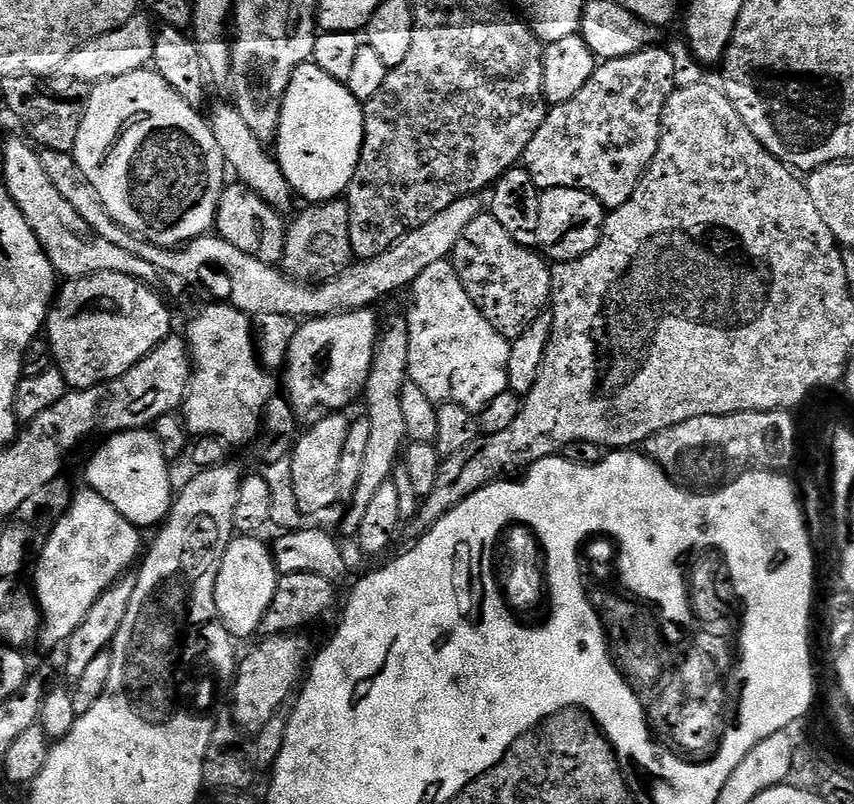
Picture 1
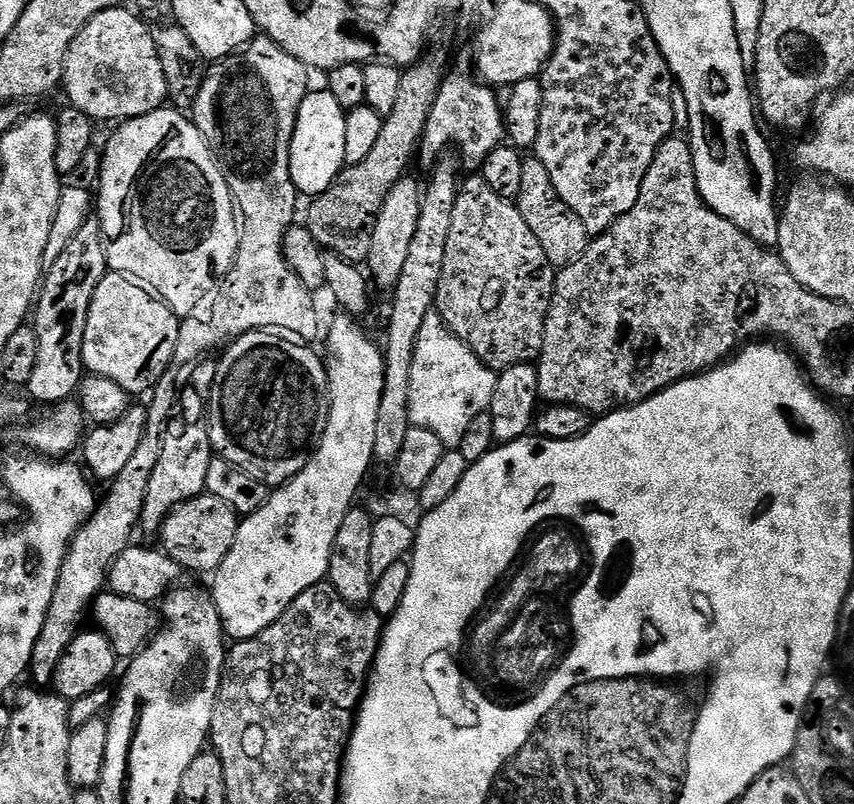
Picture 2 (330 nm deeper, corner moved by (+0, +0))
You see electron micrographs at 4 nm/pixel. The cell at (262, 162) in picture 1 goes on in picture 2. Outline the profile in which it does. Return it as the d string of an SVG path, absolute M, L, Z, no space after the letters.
M111 8L90 18L66 54L62 92L68 95L71 107L82 110L93 122L133 120L165 107L168 100L166 74L162 74L153 29L126 8Z

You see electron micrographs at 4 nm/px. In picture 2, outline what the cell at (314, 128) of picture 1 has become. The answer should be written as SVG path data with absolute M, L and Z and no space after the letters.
M327 90L309 91L298 110L298 122L290 146L290 178L301 197L320 196L346 166L346 109Z

